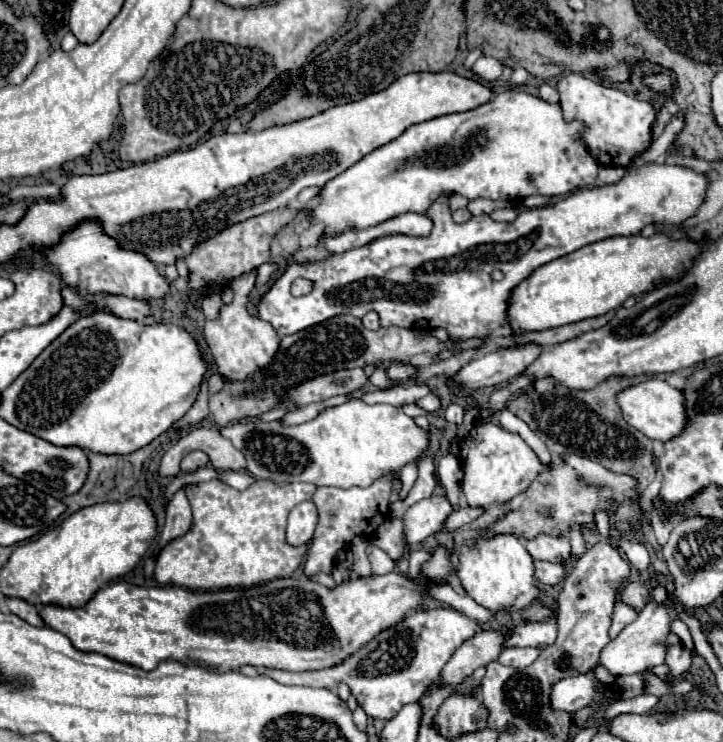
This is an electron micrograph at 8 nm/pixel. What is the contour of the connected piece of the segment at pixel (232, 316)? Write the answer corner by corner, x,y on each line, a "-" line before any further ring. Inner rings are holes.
252,270
252,272
246,272
246,274
230,280
230,286
234,286
234,300
230,304
222,304
218,316
214,320
206,320
206,324
204,324
204,338
210,344
210,354
214,356
218,372
224,378
246,380
250,374
266,368
272,362
274,354
278,352
280,338
278,338
276,330
268,322
264,322
256,316
250,316
246,312
244,294
248,294
254,288
256,274
258,272

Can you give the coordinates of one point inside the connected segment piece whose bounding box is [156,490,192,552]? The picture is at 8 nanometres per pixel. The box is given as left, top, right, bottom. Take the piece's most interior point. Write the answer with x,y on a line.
178,516

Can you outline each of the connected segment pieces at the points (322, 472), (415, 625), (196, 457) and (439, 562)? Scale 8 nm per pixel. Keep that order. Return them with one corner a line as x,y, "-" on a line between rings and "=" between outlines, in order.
352,398
346,404
336,408
326,408
314,420
298,426
284,426
280,420
236,422
220,428
220,434
228,438
244,454
246,468
254,478
272,480
278,484
312,482
316,486
338,486
338,488
362,486
364,488
388,472
398,472
408,462
420,458
428,450
428,434
420,430
414,424
414,420
402,412
402,408
390,404
370,406
360,398
=
442,606
434,610
416,610
410,612
402,622
382,630
372,642
346,658
342,664
312,672
260,668
260,674
266,674
280,684
304,684
330,690
336,688
340,682
346,682
368,716
390,720
404,704
418,702
422,696
426,696
430,688
440,684
444,664
452,658
454,650
458,650
458,646
470,640
476,632
476,620
454,608
=
190,452
190,454
186,454
186,458
182,458
182,466
180,466
180,470
182,472
196,472
198,468
202,468
202,466
206,466
208,464
208,456
204,454
204,452
=
442,546
436,548
436,552
432,554
432,560
424,564
424,574
430,576
432,580
446,580
448,572
454,568
452,560
450,560
450,552
444,550

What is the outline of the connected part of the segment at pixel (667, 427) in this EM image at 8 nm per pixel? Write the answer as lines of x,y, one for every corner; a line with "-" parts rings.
648,378
640,384
628,386
622,392
618,392
618,406
620,406
626,422
630,426
634,426
636,430
640,430
642,434
646,434
648,438
660,440
660,442
666,442
682,432
682,428
686,424
686,412
684,412
682,402
684,402
682,392
668,386
660,378

